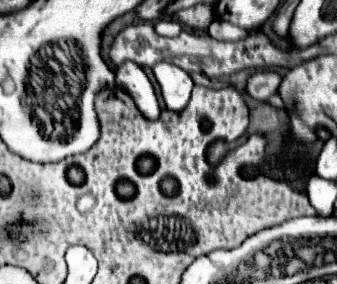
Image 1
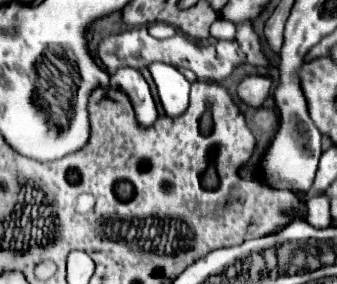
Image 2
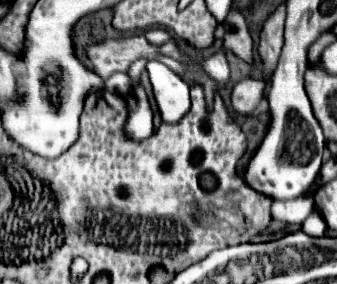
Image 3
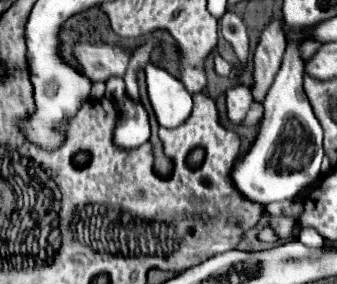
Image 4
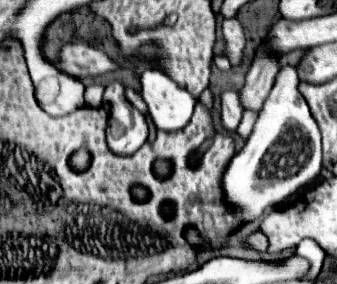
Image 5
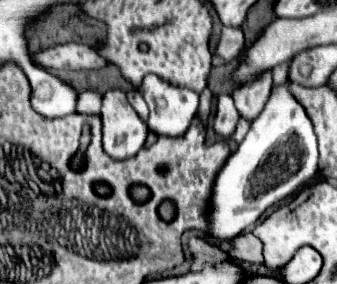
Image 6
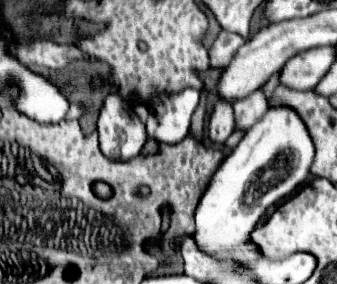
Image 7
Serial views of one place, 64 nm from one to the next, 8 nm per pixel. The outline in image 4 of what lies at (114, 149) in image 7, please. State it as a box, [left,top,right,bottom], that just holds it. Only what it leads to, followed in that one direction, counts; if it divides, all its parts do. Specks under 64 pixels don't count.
[106,76,150,150]

